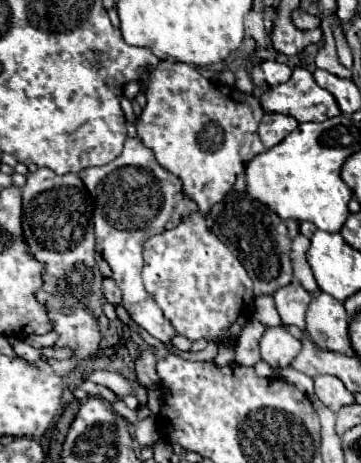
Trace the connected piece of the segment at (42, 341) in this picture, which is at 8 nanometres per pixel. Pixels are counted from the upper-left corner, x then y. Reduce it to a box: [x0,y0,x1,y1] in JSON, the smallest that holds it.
[25,331,55,347]

